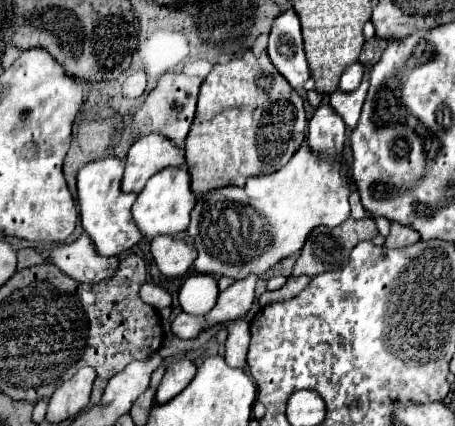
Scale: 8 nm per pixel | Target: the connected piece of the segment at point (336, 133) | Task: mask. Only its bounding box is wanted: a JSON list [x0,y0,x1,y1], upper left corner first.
[308,104,346,158]

